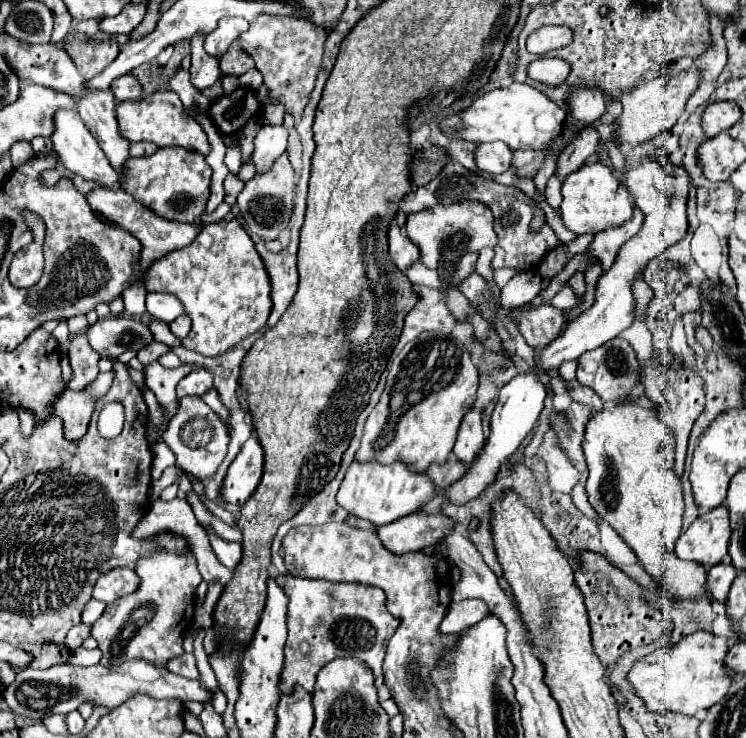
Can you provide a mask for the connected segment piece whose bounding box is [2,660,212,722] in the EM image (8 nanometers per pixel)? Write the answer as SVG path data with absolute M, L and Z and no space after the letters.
M130 660L118 668L102 668L102 666L74 666L60 664L48 670L22 670L14 684L2 692L2 698L8 702L10 710L26 716L28 720L40 722L44 716L52 714L70 714L82 702L92 702L96 708L104 706L108 710L118 708L130 694L150 694L152 698L178 698L182 702L212 700L212 692L202 686L200 680L188 680L176 676L164 668L158 668L144 660Z

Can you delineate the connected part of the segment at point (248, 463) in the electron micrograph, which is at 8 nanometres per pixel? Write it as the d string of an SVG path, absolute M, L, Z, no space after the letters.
M250 436L240 454L228 468L222 485L222 498L232 504L244 504L262 480L264 450L256 436Z

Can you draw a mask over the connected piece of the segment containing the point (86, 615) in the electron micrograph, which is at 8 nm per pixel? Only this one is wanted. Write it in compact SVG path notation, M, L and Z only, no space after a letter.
M90 600L90 602L86 604L84 612L82 612L82 622L86 622L86 624L94 624L94 622L102 616L104 610L106 610L106 604L104 604L104 602Z

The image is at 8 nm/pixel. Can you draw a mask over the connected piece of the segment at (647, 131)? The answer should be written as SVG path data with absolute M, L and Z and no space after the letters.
M690 68L690 70L678 72L678 74L680 76L676 80L676 84L670 84L670 82L664 84L662 78L656 78L656 80L650 80L646 84L638 86L636 90L632 90L632 92L628 92L620 98L620 102L624 106L622 116L618 118L620 142L642 144L642 142L658 136L660 132L674 128L684 118L686 104L688 104L690 96L696 92L696 88L700 84L700 78L702 78L702 72L696 70L696 68Z

